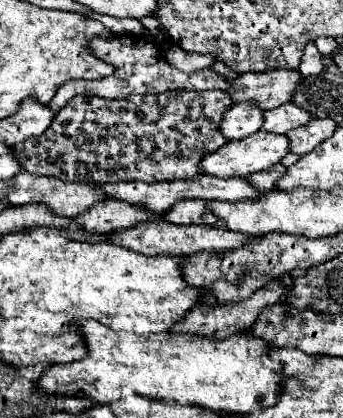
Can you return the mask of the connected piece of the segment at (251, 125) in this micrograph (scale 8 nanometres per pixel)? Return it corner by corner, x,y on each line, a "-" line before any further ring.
256,101
236,103
230,107
230,111
226,111
222,119
222,135
226,135
230,141
244,139
262,127
262,117
264,109
260,109

